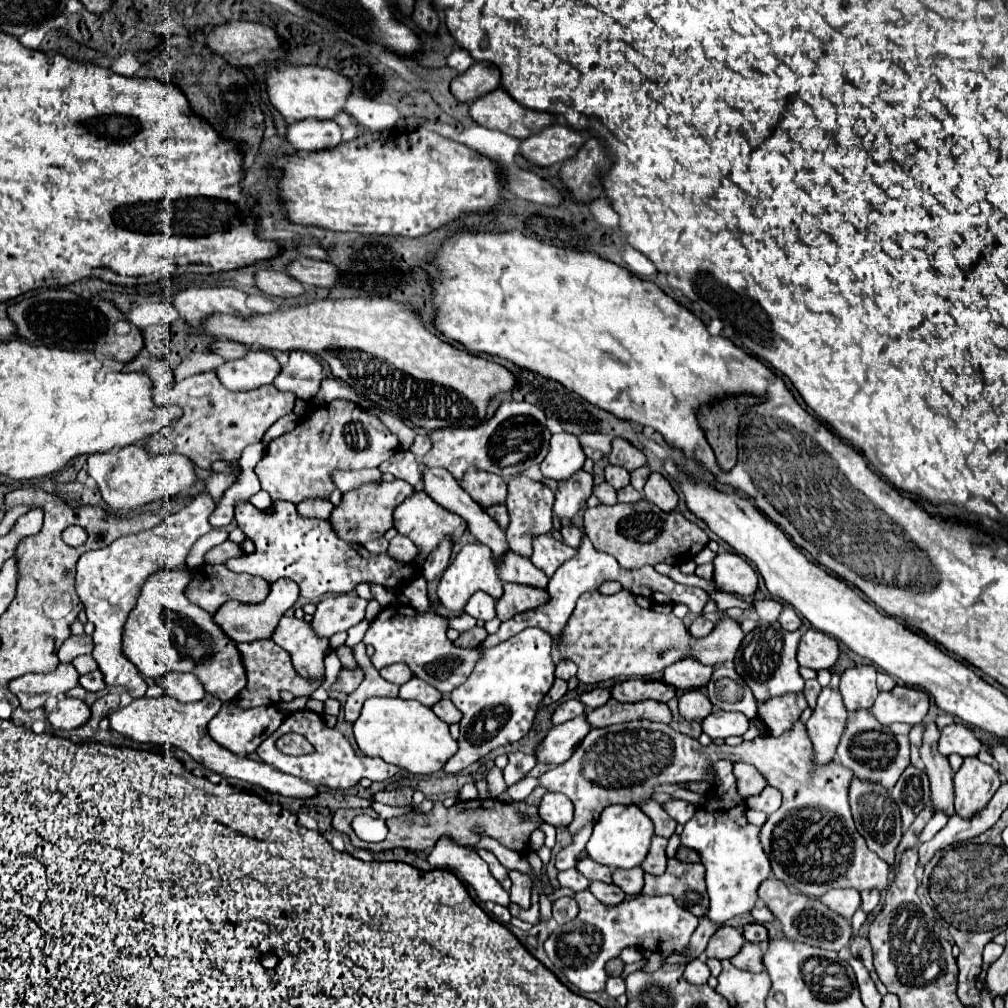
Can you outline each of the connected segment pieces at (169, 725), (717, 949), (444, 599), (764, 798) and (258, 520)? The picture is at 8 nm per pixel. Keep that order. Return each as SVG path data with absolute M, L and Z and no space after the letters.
M164 694L164 696L158 696L158 698L138 698L132 704L128 704L126 708L118 708L116 712L112 712L108 716L108 720L110 720L110 730L120 732L122 736L126 736L134 742L176 746L176 748L188 752L204 768L208 768L208 770L212 770L220 776L226 776L226 778L238 778L238 780L262 786L264 790L268 790L272 794L292 796L292 798L310 798L318 792L312 782L284 774L284 772L280 772L280 770L276 770L276 768L272 768L264 762L240 758L236 754L230 754L222 746L216 746L216 742L212 742L206 726L218 714L220 706L222 706L222 702L216 700L216 698L202 698L200 702L180 706L180 702L176 702L174 698L168 698Z
M722 926L710 938L706 954L708 954L708 958L718 958L718 960L732 958L742 948L742 944L744 944L744 936L740 930L732 928L732 926Z
M466 544L456 554L456 558L450 562L446 572L442 574L440 584L438 584L438 598L440 598L440 604L446 610L462 612L466 602L468 602L468 598L476 590L484 590L486 594L490 594L492 598L498 600L502 596L502 580L498 578L498 572L496 572L494 562L492 562L492 552L488 550L488 546L484 546L484 544Z
M766 786L760 794L754 794L754 796L748 796L748 798L746 798L748 808L760 810L760 812L766 812L766 814L776 812L778 806L780 806L780 802L782 802L782 796L780 796L780 792L778 792L776 788L772 788L772 786Z
M242 502L236 506L234 518L246 538L256 544L256 552L228 562L230 570L262 576L266 582L276 582L282 576L292 578L302 588L302 598L308 600L324 594L346 594L354 590L358 582L376 582L394 590L418 574L416 568L412 570L410 564L400 564L388 554L370 554L360 544L348 544L336 538L328 520L300 518L292 502L272 502L270 510L260 510L250 502Z

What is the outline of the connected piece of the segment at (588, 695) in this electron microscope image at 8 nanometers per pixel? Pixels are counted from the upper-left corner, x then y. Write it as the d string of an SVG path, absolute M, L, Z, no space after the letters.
M592 688L592 690L588 690L588 692L584 692L580 696L580 700L584 702L584 706L588 706L588 708L600 708L610 698L612 698L612 694L610 694L608 688Z

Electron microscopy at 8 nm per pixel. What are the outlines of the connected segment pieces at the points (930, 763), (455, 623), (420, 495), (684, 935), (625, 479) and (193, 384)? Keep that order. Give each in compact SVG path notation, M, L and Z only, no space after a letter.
M928 724L924 730L924 742L920 748L920 758L926 766L926 774L930 778L930 790L932 790L932 806L934 814L944 812L948 818L952 818L954 812L954 780L952 780L952 768L948 764L948 758L944 758L936 750L936 742L940 738L940 730L936 724Z
M462 612L462 614L458 614L456 618L450 618L450 620L448 620L448 626L450 626L450 628L456 628L458 632L466 632L466 630L470 630L470 628L476 626L476 620L474 620L472 616L468 616L466 612Z
M422 490L414 492L410 498L406 498L406 500L394 510L394 528L398 530L398 534L408 536L408 538L416 544L418 554L416 554L416 558L414 558L414 564L416 564L418 568L426 562L428 554L434 552L434 550L440 546L440 542L442 542L444 538L450 538L452 544L456 544L456 542L462 538L464 530L466 530L464 518L460 518L458 514L452 514L452 512L444 510L440 504L436 504L432 498L428 498L428 494L424 494Z
M584 890L578 892L574 900L580 904L578 916L558 926L544 942L544 950L554 968L582 992L600 992L606 988L608 972L604 966L608 960L620 956L626 946L638 946L650 952L686 954L690 950L690 936L698 926L698 918L680 908L672 896L640 894L616 906L604 906L590 890Z
M606 466L606 482L610 484L610 486L614 486L616 490L620 490L620 488L624 488L624 486L628 486L630 484L630 474L628 474L628 470L624 470L624 468L620 468L620 466Z
M202 372L188 376L186 382L174 384L168 394L156 396L156 406L166 406L170 402L182 408L182 416L174 420L170 426L162 428L156 434L146 438L144 450L148 454L164 454L164 452L178 452L186 454L194 460L198 468L210 470L216 460L236 462L242 456L242 450L250 444L262 440L264 432L282 416L290 414L294 408L294 394L284 394L276 390L272 384L246 390L246 392L232 392L226 390L214 372Z

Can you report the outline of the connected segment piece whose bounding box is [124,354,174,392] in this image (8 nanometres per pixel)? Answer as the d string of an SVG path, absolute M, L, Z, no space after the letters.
M138 354L132 362L128 362L124 366L124 372L142 372L146 376L150 376L152 384L158 386L158 390L166 392L172 384L174 384L174 374L172 374L172 368L168 366L166 360L152 360L150 356L142 356Z

